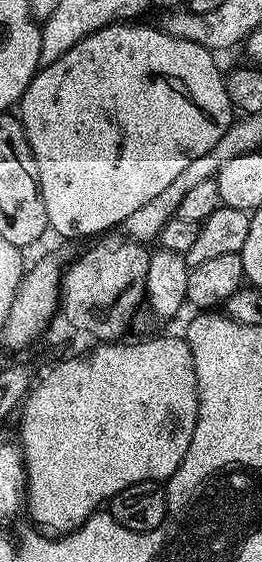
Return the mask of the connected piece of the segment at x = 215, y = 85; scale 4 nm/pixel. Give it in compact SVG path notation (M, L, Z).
M121 21L90 33L53 64L37 70L36 76L24 90L24 96L20 98L18 118L24 127L24 136L32 150L34 161L38 165L42 201L46 205L48 226L53 232L60 231L64 239L84 239L87 235L103 236L119 223L120 226L127 224L130 213L142 209L142 205L146 205L150 197L158 197L158 193L162 193L162 189L166 189L174 181L174 177L178 177L178 173L186 169L186 165L198 161L198 157L206 157L206 153L210 153L210 149L214 149L218 141L222 141L222 137L233 125L234 108L232 99L228 96L226 75L220 72L216 59L217 56L202 45L179 39L167 30L159 31L156 27L147 27L144 21Z

